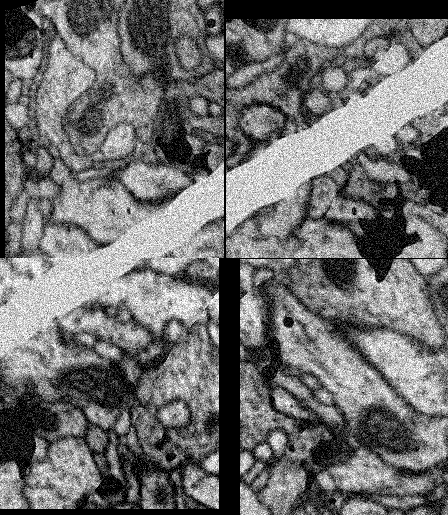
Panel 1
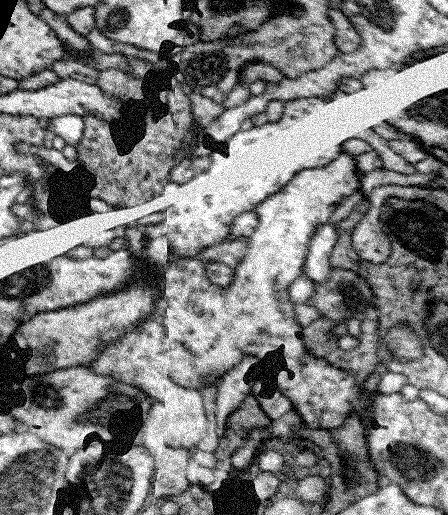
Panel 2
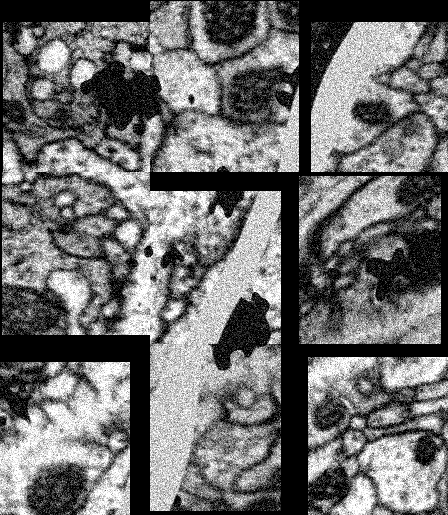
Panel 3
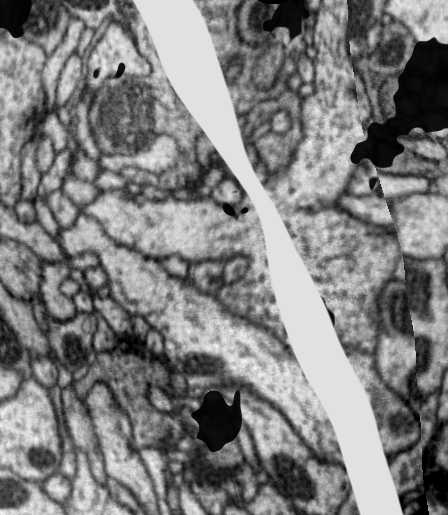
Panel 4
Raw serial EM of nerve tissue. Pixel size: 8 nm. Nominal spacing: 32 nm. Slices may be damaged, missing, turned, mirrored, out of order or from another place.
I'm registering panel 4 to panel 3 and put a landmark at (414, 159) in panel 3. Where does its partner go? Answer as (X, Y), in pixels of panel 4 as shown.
(328, 446)

